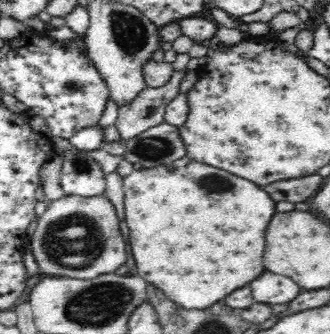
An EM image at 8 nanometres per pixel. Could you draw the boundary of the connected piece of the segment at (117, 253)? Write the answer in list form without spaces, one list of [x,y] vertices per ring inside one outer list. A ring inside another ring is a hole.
[[[106,195],[66,196],[48,202],[46,211],[37,218],[37,227],[28,245],[38,268],[48,275],[89,280],[114,273],[125,264],[125,242],[119,230],[115,207]]]

